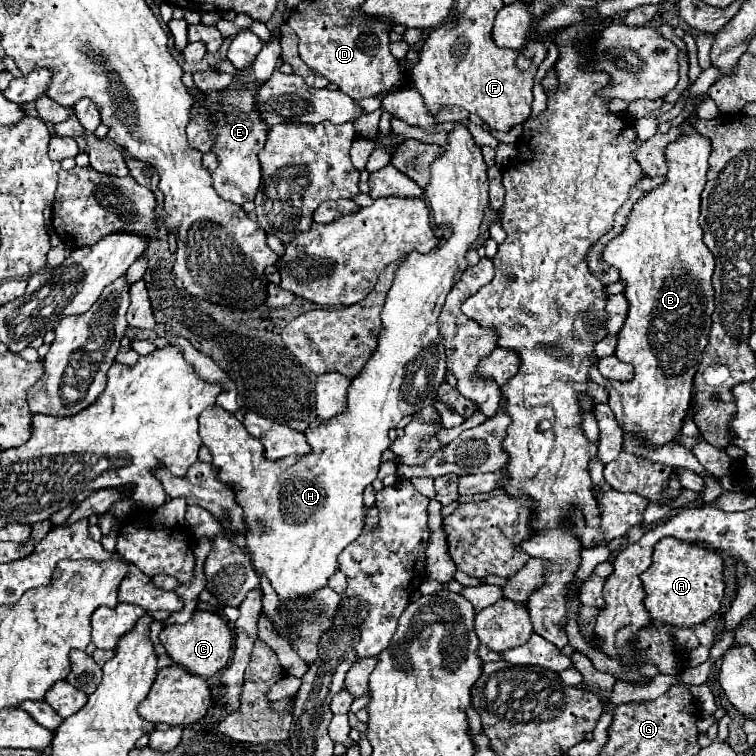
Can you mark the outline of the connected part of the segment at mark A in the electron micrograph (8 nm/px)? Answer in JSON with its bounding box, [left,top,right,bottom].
[641,538,723,628]

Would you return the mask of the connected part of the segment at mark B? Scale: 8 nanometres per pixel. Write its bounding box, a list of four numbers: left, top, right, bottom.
[601,114,715,446]

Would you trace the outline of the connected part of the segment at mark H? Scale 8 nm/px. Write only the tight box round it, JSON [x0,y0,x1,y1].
[199,122,489,600]

